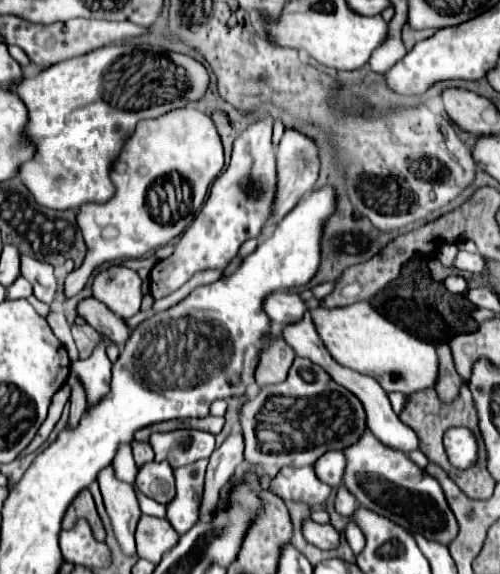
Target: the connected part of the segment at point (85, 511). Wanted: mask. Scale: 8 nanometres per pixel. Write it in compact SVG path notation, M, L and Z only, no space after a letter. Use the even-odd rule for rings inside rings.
M87 489L81 491L81 495L77 495L77 501L73 501L71 505L73 507L67 511L67 515L63 519L63 529L71 529L79 519L85 519L89 523L89 527L91 527L93 537L97 541L103 541L105 539L105 531L103 531L99 515L97 515L97 509L95 509L91 493Z

